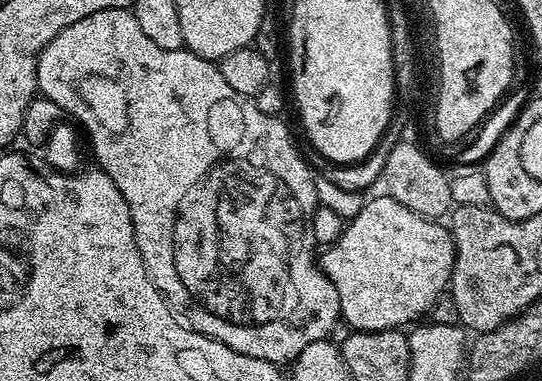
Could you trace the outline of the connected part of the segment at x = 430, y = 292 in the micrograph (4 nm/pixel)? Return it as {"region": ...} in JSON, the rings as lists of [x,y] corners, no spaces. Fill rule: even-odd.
{"region":[[[379,192],[376,198],[368,197],[361,212],[344,225],[339,239],[321,254],[322,272],[333,288],[337,288],[342,321],[347,321],[352,331],[365,332],[398,330],[418,323],[422,319],[419,317],[430,311],[437,296],[448,289],[454,263],[455,242],[451,239],[450,229],[442,221],[426,218],[405,208],[405,204],[397,204],[397,200],[385,192]]]}

